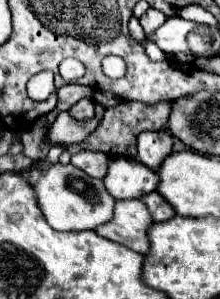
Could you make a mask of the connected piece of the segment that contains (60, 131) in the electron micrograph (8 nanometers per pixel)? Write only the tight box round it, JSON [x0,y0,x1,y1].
[47,112,97,144]

